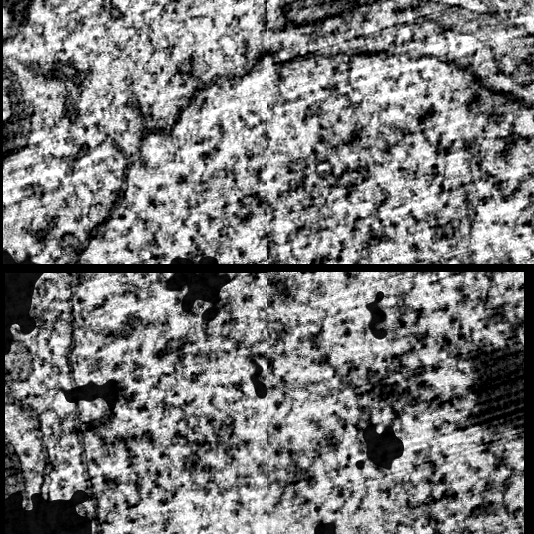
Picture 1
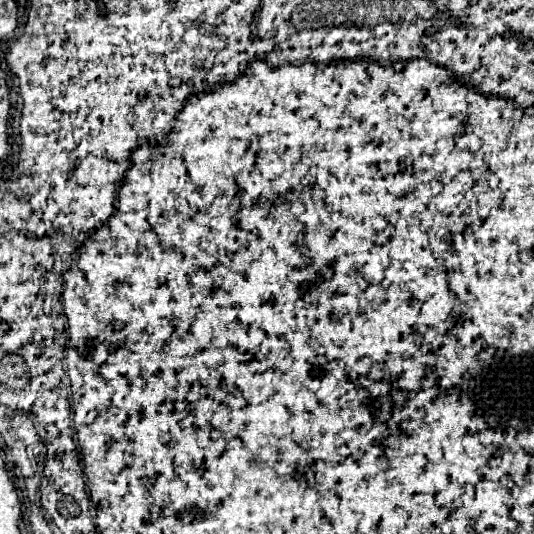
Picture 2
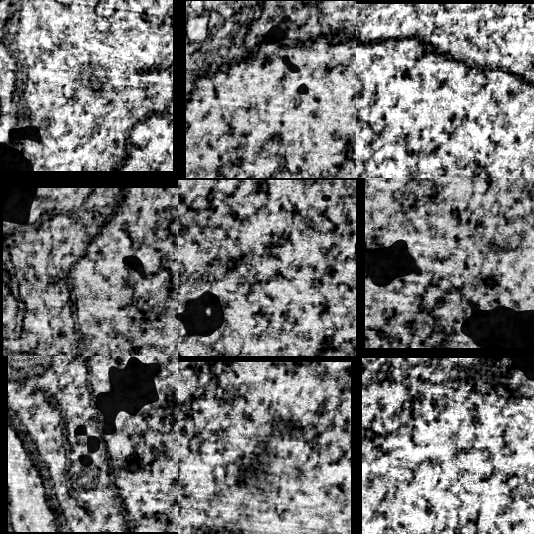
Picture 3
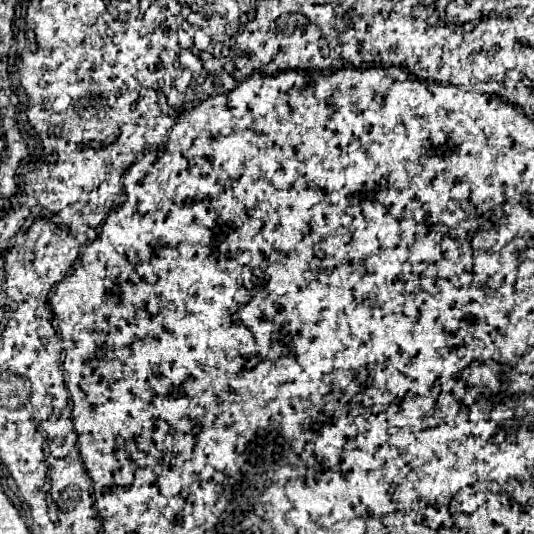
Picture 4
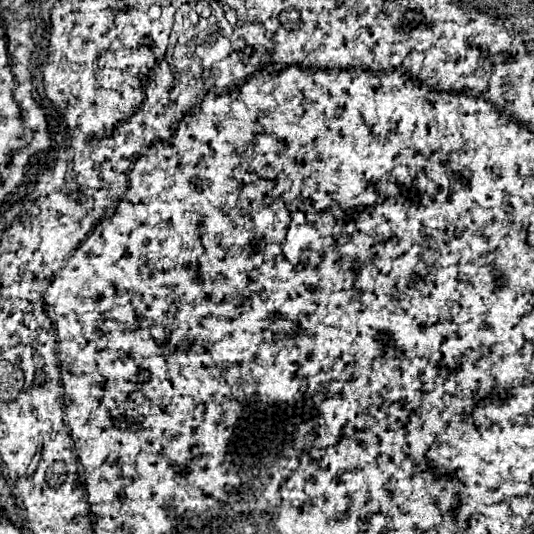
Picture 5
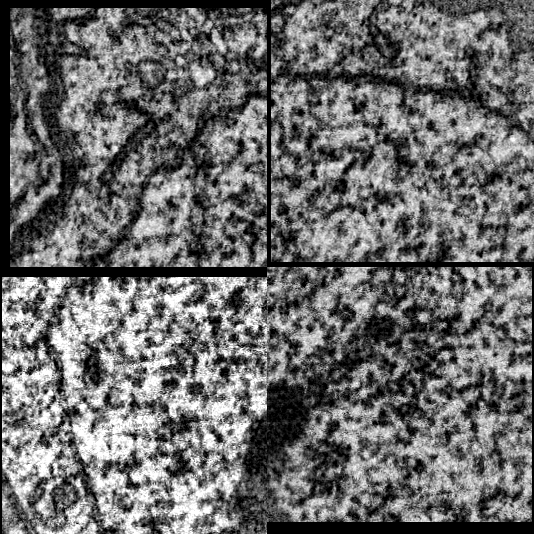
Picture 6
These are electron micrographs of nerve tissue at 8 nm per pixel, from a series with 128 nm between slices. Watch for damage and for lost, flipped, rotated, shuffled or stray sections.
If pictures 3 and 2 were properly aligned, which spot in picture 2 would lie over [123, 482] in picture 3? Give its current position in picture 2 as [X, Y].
[102, 508]

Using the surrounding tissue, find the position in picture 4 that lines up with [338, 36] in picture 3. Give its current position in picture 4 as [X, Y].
[323, 62]

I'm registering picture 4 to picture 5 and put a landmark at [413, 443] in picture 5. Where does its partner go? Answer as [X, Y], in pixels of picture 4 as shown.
[422, 444]

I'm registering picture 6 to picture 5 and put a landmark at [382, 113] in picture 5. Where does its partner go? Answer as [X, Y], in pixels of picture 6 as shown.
[379, 111]

